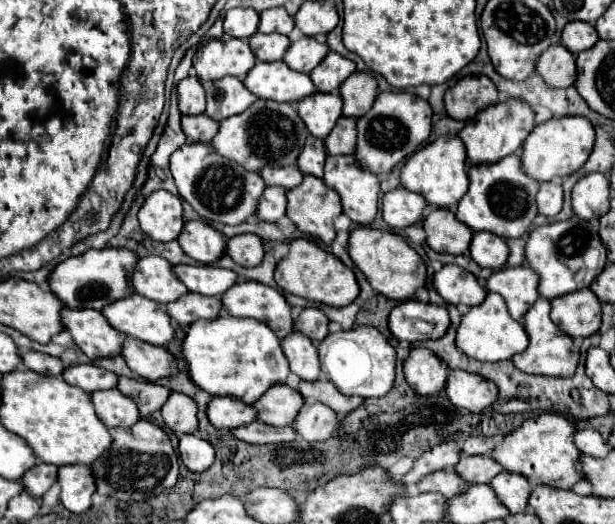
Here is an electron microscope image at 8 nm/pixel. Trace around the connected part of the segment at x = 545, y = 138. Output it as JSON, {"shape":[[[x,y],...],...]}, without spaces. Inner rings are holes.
{"shape":[[[553,117],[531,131],[531,135],[523,143],[523,171],[531,175],[531,179],[543,183],[555,177],[567,177],[581,169],[593,149],[595,129],[585,117]]]}

